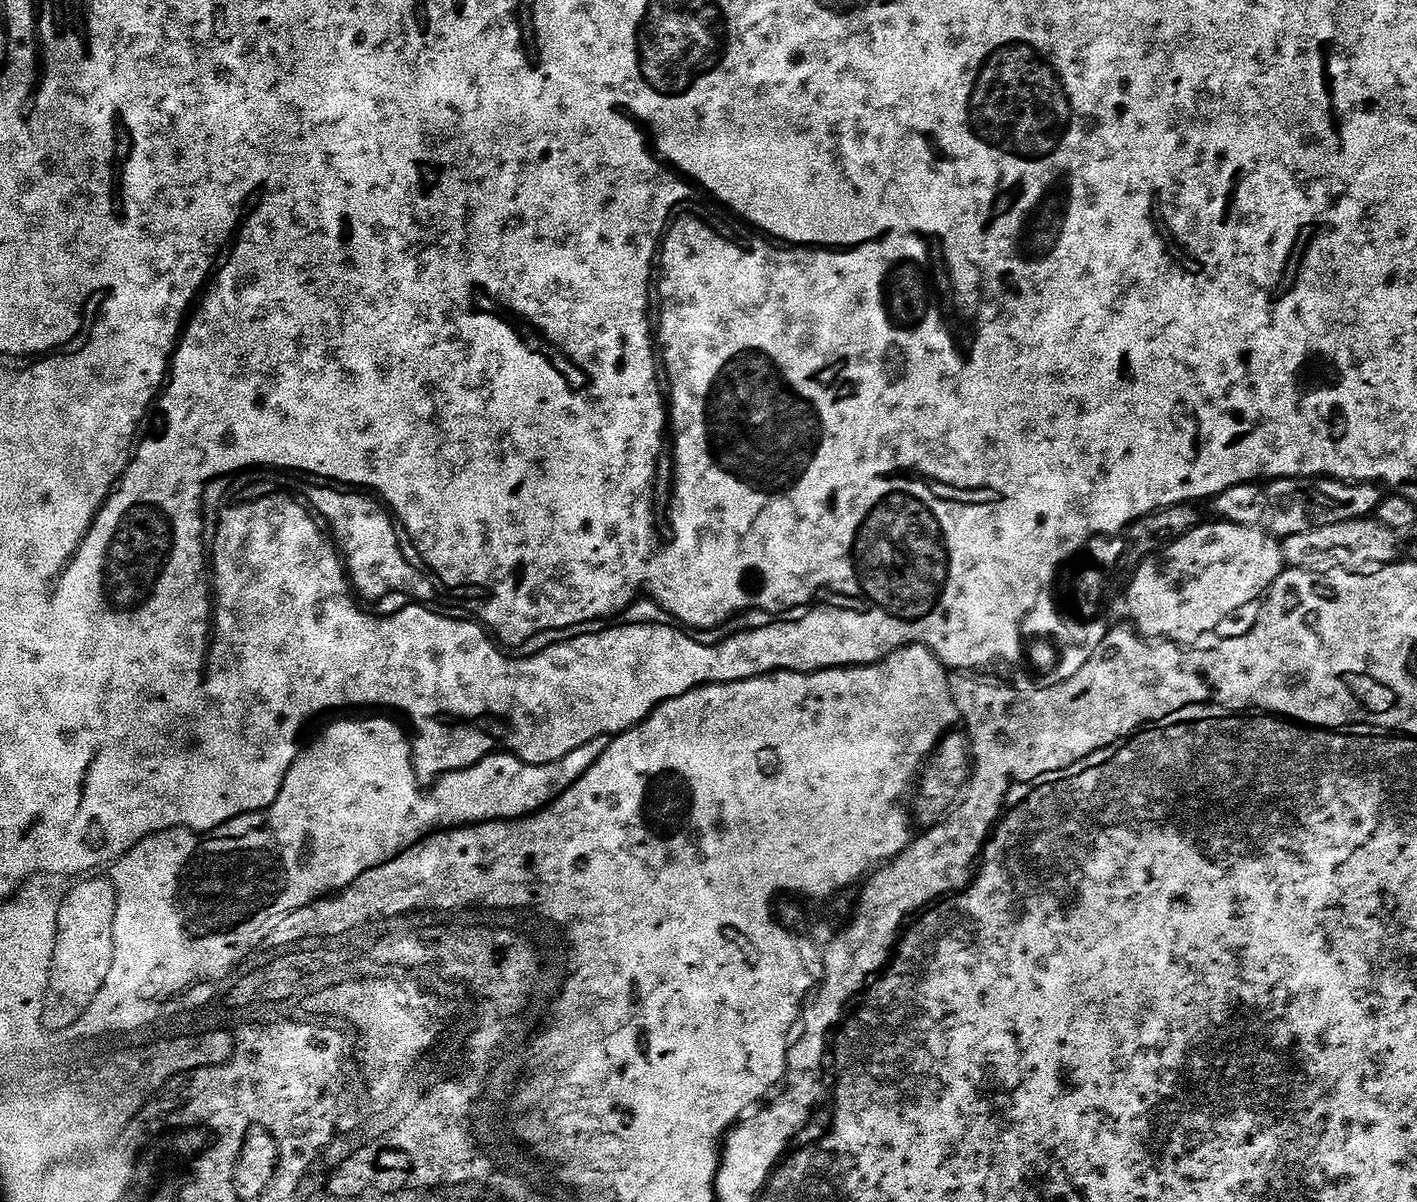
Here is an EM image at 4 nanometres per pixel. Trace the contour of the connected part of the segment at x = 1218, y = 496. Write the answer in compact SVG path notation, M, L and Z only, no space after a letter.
M1282 478L1267 482L1253 482L1230 486L1230 490L1215 493L1216 512L1221 521L1247 528L1257 528L1273 538L1313 531L1347 520L1371 517L1382 501L1375 483L1349 482L1327 478Z

